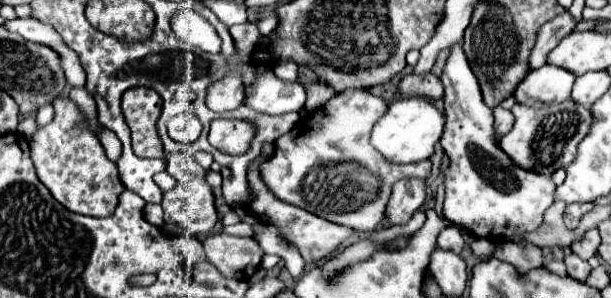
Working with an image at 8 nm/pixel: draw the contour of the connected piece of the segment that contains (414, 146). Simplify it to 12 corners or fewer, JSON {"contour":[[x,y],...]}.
{"contour":[[401,98],[371,144],[393,164],[431,158],[445,114],[429,98]]}

